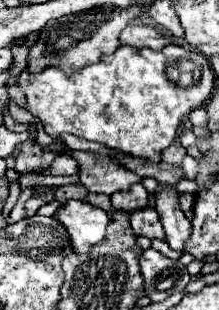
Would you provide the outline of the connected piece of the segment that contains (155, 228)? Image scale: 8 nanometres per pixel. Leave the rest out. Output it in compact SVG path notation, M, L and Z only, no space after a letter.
M144 208L144 210L132 212L130 226L132 226L136 236L160 238L162 240L162 224L160 224L158 214L154 212L154 208Z

